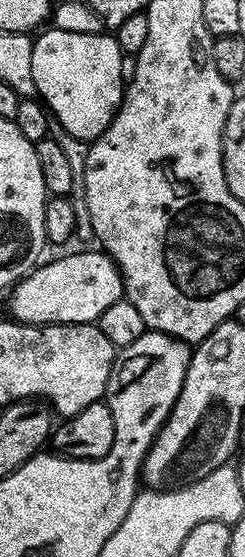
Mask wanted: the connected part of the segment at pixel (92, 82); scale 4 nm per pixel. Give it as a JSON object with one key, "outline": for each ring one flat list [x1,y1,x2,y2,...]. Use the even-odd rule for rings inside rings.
{"outline":[[51,28,40,31,31,46,33,82,38,99,45,105,54,123,59,124,75,140,96,140,113,122,119,104,123,100,125,72,123,76,124,52,114,35,99,32,70,32,67,28]]}

